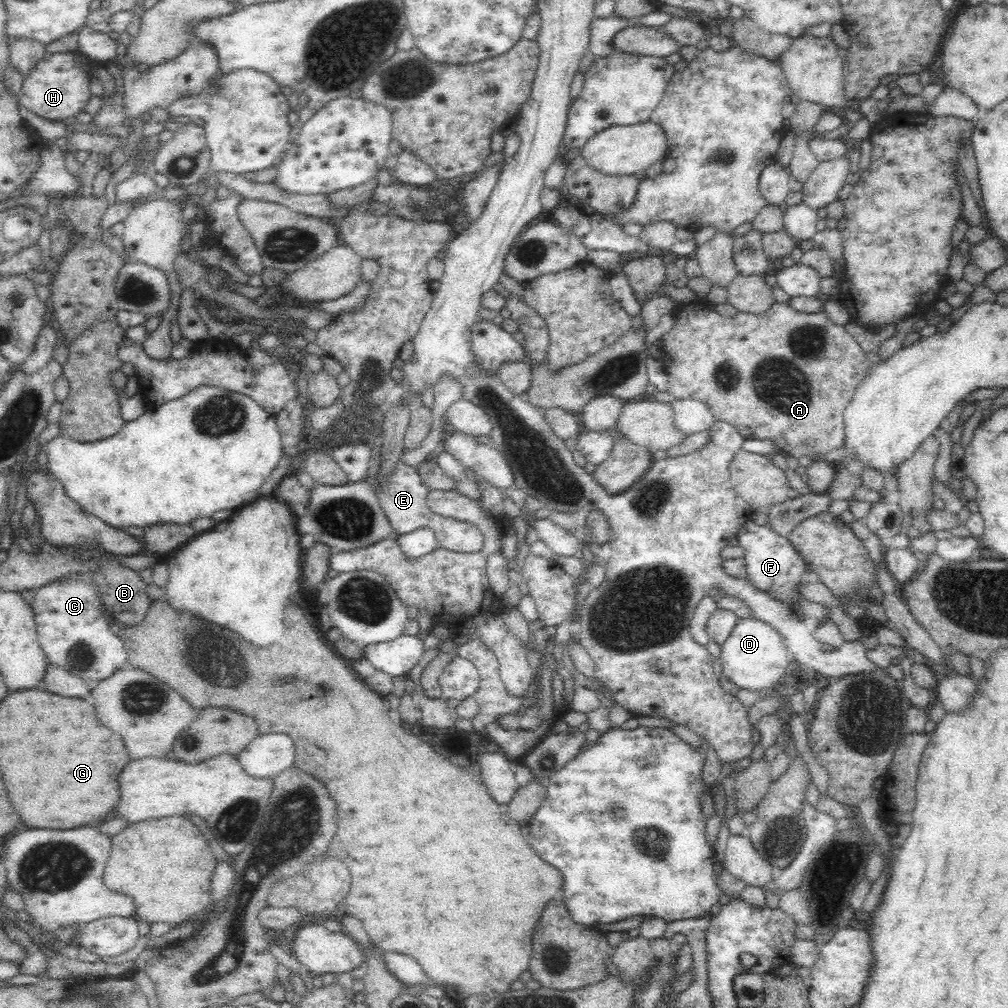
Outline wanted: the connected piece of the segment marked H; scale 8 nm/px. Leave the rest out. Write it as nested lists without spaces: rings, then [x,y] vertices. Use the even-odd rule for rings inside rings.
[[[80,51],[46,53],[25,76],[18,96],[28,111],[49,121],[78,115],[90,100],[90,77],[93,63]]]

